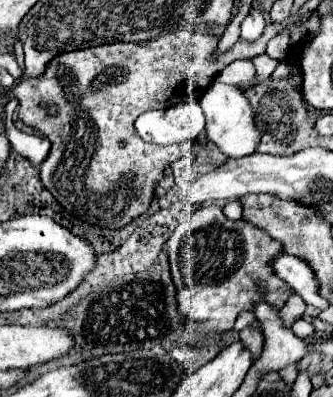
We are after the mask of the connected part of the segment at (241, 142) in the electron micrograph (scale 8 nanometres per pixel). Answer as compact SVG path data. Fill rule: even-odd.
M212 82L212 86L200 98L200 106L202 106L204 116L206 116L206 134L208 134L208 138L228 158L240 158L240 156L246 156L246 154L254 154L256 144L260 142L260 132L254 124L252 108L250 108L244 92L238 86Z

